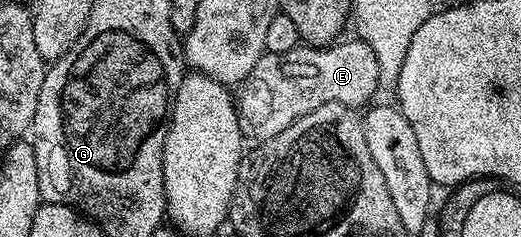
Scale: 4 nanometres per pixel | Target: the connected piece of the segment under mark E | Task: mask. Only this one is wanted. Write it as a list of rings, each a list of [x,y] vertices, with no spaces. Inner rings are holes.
[[[342,39],[325,47],[311,47],[302,43],[292,51],[284,51],[284,55],[263,53],[262,58],[256,63],[256,67],[252,67],[252,71],[248,71],[248,75],[238,84],[236,92],[233,94],[243,138],[255,137],[253,140],[258,143],[272,139],[276,135],[280,135],[280,131],[292,127],[292,123],[296,123],[296,119],[316,111],[316,107],[336,104],[351,107],[365,106],[371,100],[369,97],[374,92],[379,92],[379,64],[368,43],[359,39],[346,40]]]

